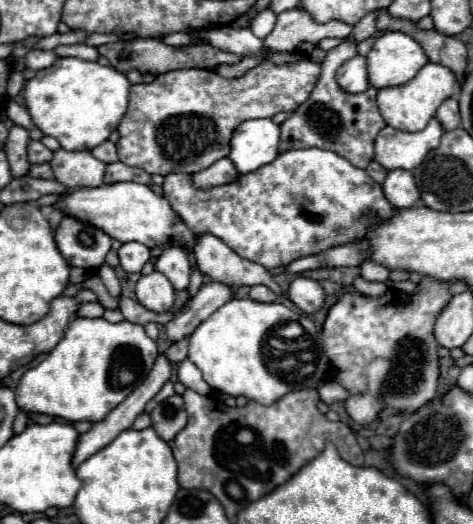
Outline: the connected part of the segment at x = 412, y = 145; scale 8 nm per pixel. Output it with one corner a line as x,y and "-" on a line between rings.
432,118
430,124
420,132
400,132
392,126
380,130
374,144
374,160
386,170
412,170
422,164
426,154
434,150
444,134
438,118

